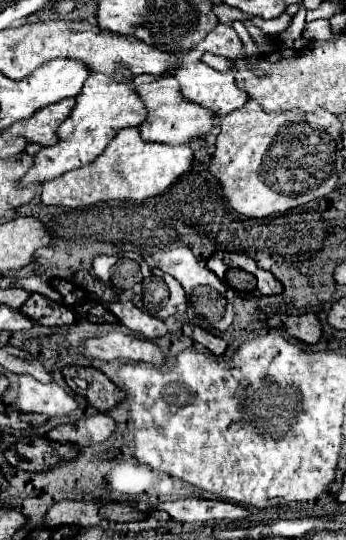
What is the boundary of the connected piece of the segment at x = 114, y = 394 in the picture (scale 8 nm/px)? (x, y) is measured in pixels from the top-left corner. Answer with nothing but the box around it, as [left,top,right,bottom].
[63,367,125,413]

